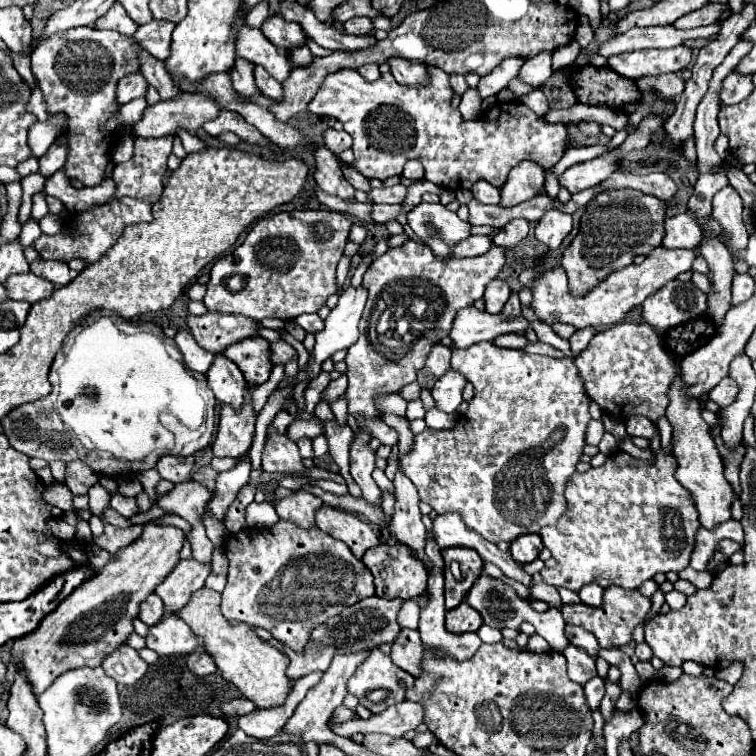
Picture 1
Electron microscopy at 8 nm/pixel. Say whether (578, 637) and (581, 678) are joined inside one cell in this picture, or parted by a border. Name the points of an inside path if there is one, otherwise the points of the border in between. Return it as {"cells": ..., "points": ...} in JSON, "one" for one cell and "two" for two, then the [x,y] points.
{"cells":"two","points":[[569,645],[574,645],[578,648],[583,648],[584,650],[586,650],[586,652],[588,652],[588,654],[591,654],[593,657],[596,658]]}

